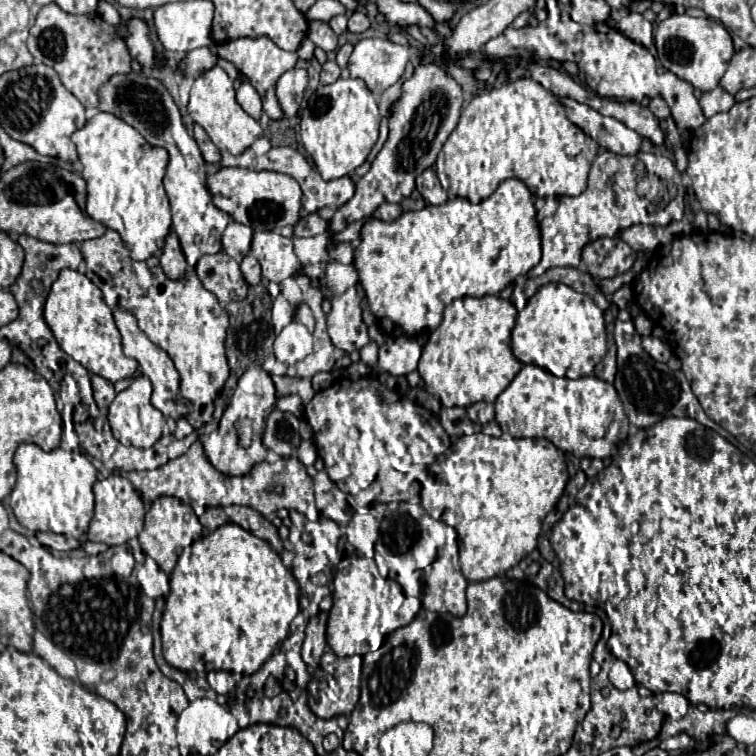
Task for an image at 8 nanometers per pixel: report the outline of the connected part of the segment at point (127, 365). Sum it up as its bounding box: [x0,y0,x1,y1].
[44,270,138,382]

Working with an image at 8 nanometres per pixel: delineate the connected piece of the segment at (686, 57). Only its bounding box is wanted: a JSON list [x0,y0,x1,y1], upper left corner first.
[654,14,734,92]

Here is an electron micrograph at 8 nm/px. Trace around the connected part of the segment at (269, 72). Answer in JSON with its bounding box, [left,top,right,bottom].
[218,36,298,120]

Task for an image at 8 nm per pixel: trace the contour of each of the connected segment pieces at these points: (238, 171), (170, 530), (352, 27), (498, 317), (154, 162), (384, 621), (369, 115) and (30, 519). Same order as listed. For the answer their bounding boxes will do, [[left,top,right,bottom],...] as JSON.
[[208,168,302,230],[138,498,204,574],[348,10,370,34],[418,296,522,408],[72,112,172,262],[328,556,422,656],[300,78,380,180],[10,444,96,540]]

